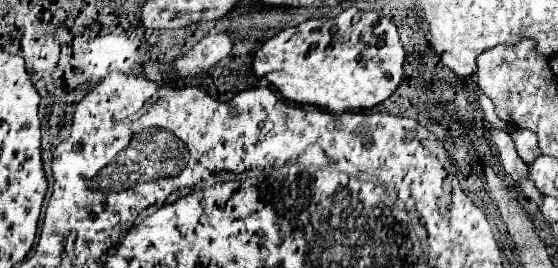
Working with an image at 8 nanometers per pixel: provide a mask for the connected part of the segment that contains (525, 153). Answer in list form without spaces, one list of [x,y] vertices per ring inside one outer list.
[[[512,129],[512,139],[516,143],[516,151],[520,155],[520,159],[524,163],[530,163],[534,161],[536,157],[540,157],[540,149],[538,149],[538,137],[536,133],[528,131],[528,129]]]

